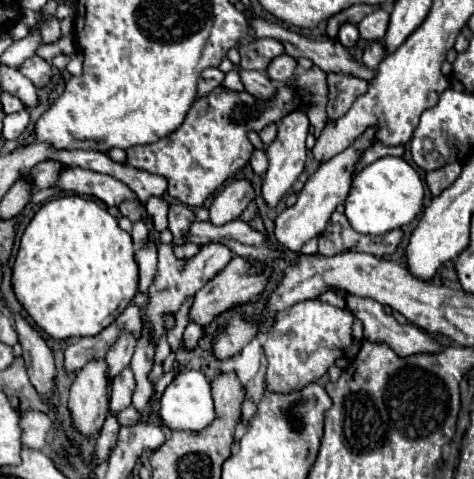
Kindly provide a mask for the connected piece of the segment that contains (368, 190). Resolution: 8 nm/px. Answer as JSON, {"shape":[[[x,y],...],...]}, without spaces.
{"shape":[[[384,156],[354,176],[354,184],[344,206],[346,216],[356,232],[378,236],[388,230],[410,224],[422,212],[424,206],[422,202],[424,202],[424,182],[416,172],[416,168],[410,166],[404,158]]]}

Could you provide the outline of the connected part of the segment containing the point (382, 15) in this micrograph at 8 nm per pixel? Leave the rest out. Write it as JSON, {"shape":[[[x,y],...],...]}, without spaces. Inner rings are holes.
{"shape":[[[374,10],[372,14],[368,14],[360,24],[358,24],[358,30],[360,30],[360,36],[364,40],[382,40],[384,34],[386,34],[386,28],[388,28],[388,20],[390,20],[390,14],[386,10]]]}

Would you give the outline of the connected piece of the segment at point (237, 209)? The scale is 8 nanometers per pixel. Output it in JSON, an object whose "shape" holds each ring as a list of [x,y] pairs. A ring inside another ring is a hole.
{"shape":[[[236,178],[228,182],[228,186],[222,188],[222,192],[214,198],[210,206],[210,222],[222,226],[230,220],[236,220],[250,204],[250,200],[254,200],[254,188],[250,180]]]}

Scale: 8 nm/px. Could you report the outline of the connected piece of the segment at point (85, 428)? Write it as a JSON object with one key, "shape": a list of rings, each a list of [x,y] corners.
{"shape":[[[92,360],[78,374],[70,388],[68,410],[72,426],[86,438],[94,438],[108,416],[106,362]]]}

